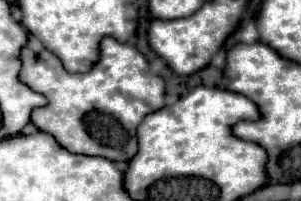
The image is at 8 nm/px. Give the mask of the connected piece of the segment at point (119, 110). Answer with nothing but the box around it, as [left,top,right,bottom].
[20,36,166,162]

